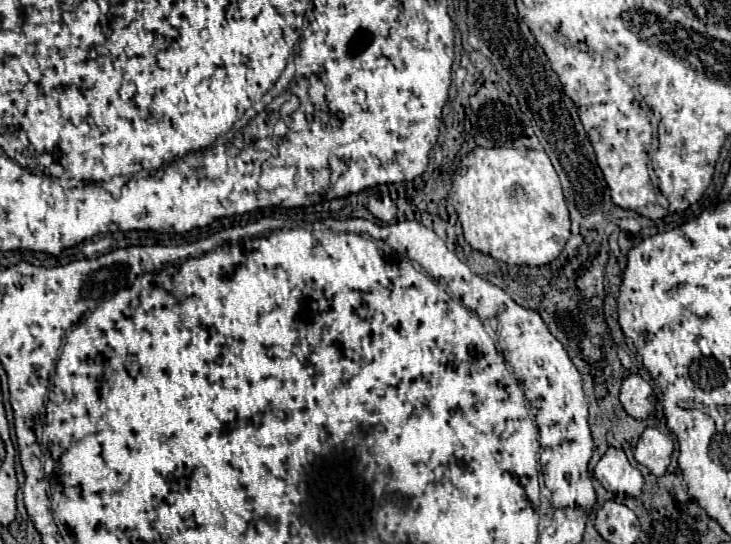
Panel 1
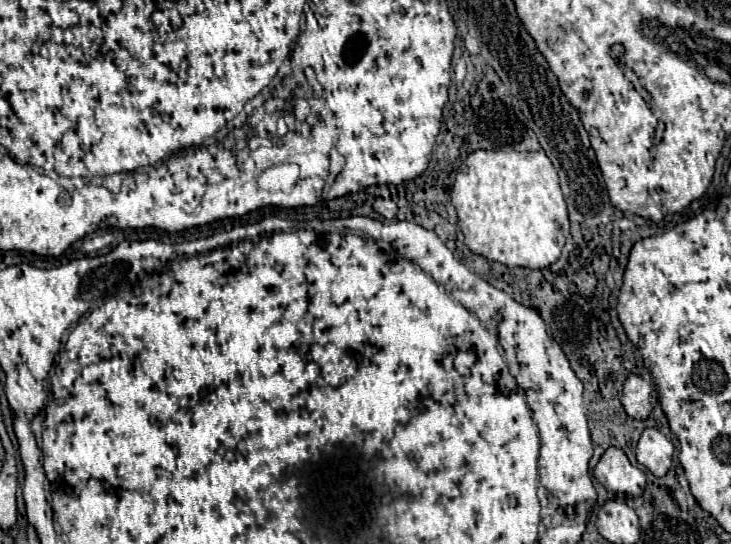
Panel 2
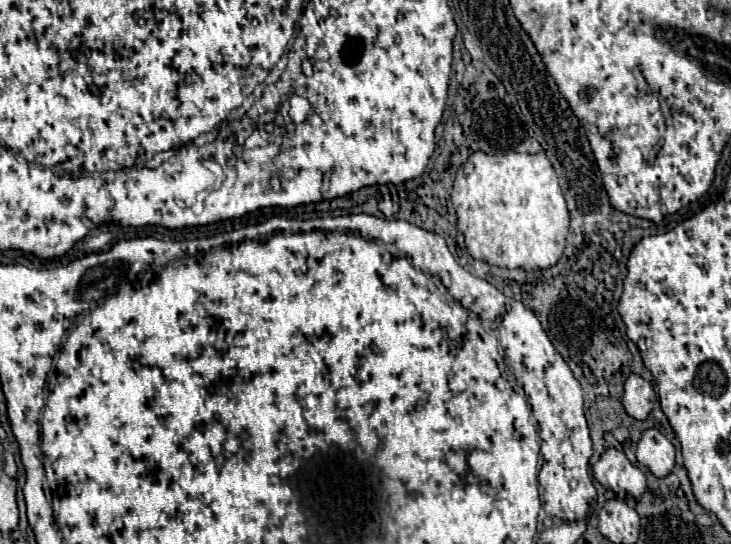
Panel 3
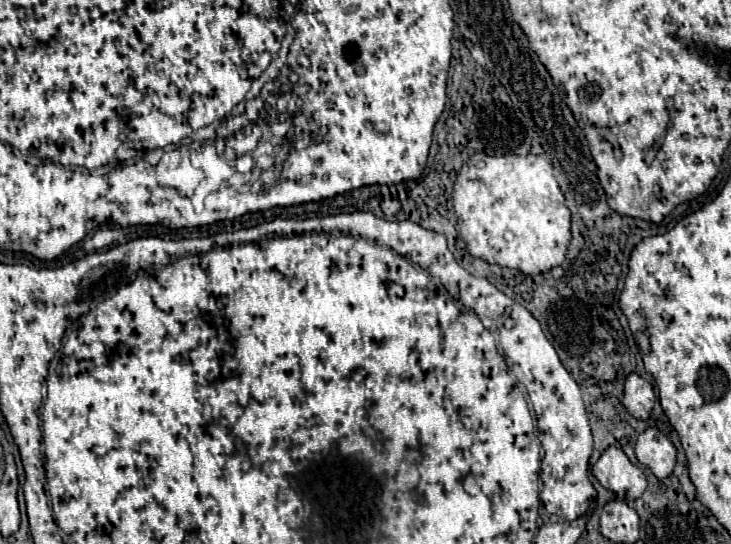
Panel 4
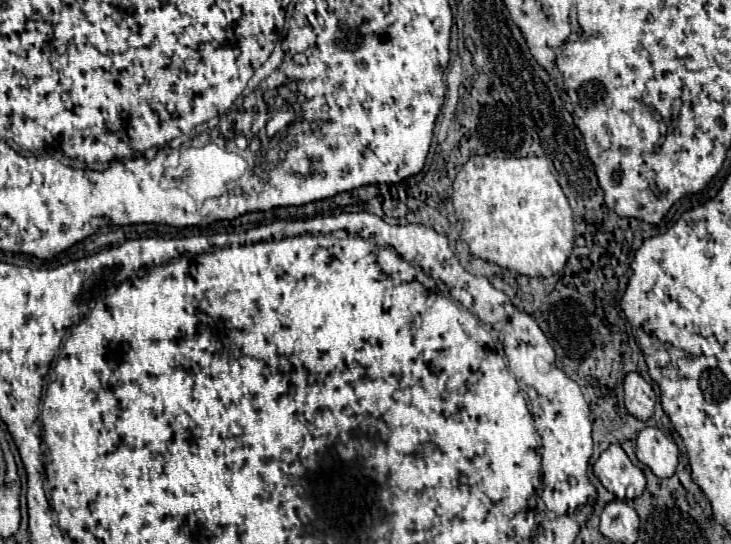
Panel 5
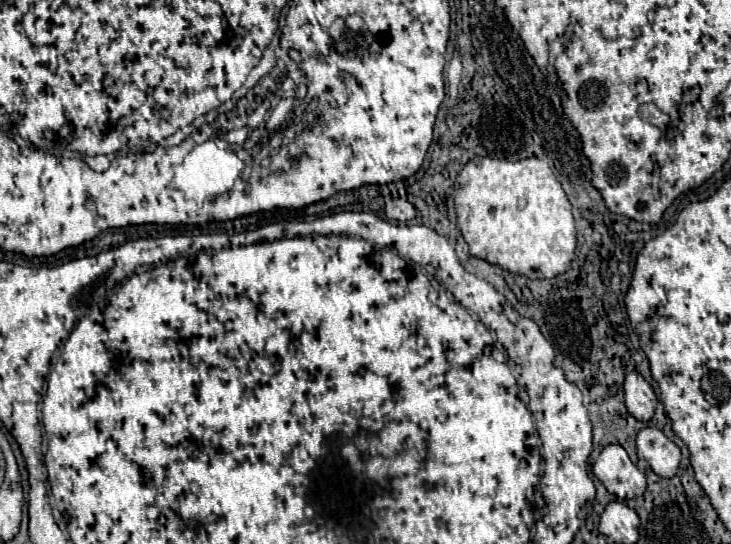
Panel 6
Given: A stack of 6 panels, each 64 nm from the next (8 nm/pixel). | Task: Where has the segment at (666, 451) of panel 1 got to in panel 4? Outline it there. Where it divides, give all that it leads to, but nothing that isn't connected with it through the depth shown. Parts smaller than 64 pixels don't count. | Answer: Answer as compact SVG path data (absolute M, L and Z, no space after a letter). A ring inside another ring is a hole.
M648 428L638 436L636 458L648 466L656 478L666 478L674 470L676 448L658 428Z

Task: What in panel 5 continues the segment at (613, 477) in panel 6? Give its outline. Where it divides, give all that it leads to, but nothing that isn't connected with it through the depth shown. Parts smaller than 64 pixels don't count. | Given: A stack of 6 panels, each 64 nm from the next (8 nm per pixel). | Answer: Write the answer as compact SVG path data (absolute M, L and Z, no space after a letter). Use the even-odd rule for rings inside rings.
M612 444L600 454L594 464L594 476L620 500L634 500L646 488L642 470L630 462L620 444Z

